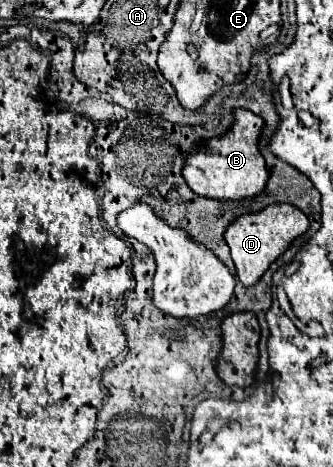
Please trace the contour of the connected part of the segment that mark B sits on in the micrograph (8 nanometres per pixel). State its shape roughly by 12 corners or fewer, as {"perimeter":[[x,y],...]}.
{"perimeter":[[243,108],[183,164],[199,196],[239,200],[269,178],[263,120]]}

